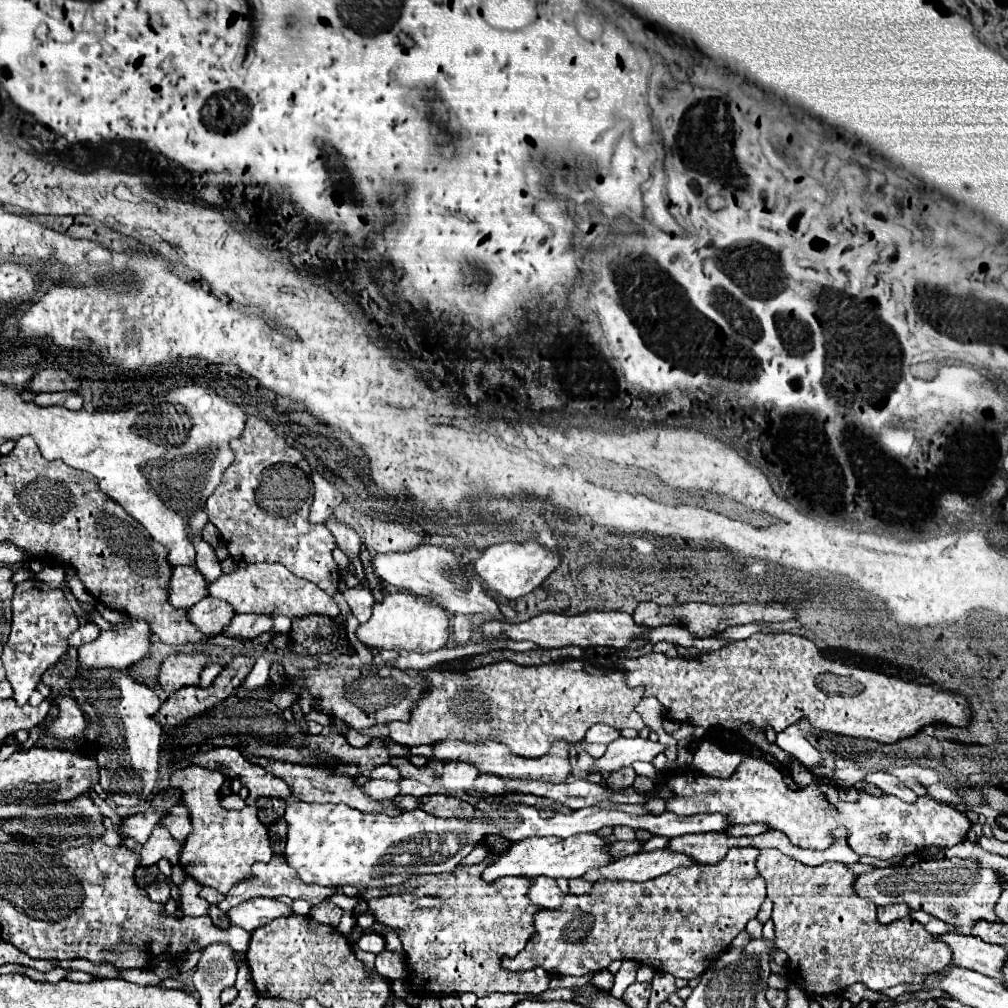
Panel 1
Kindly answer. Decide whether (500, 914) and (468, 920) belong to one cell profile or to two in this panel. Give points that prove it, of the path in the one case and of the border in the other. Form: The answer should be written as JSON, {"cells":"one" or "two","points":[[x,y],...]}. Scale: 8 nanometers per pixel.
{"cells":"one","points":[[500,915],[495,918]]}

